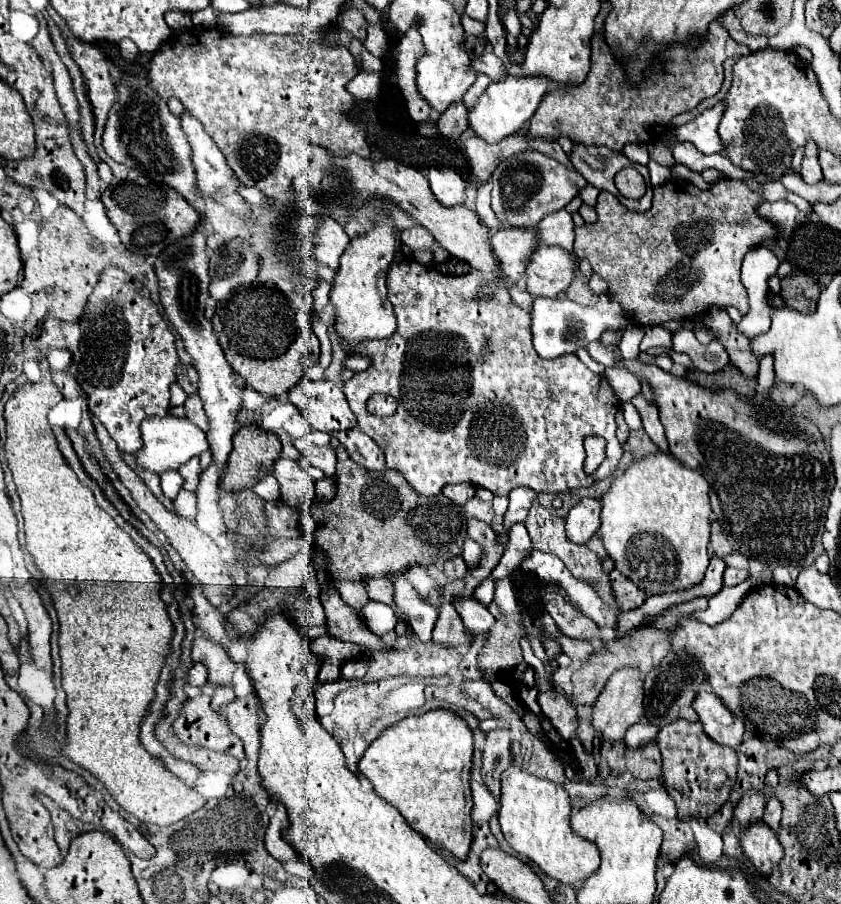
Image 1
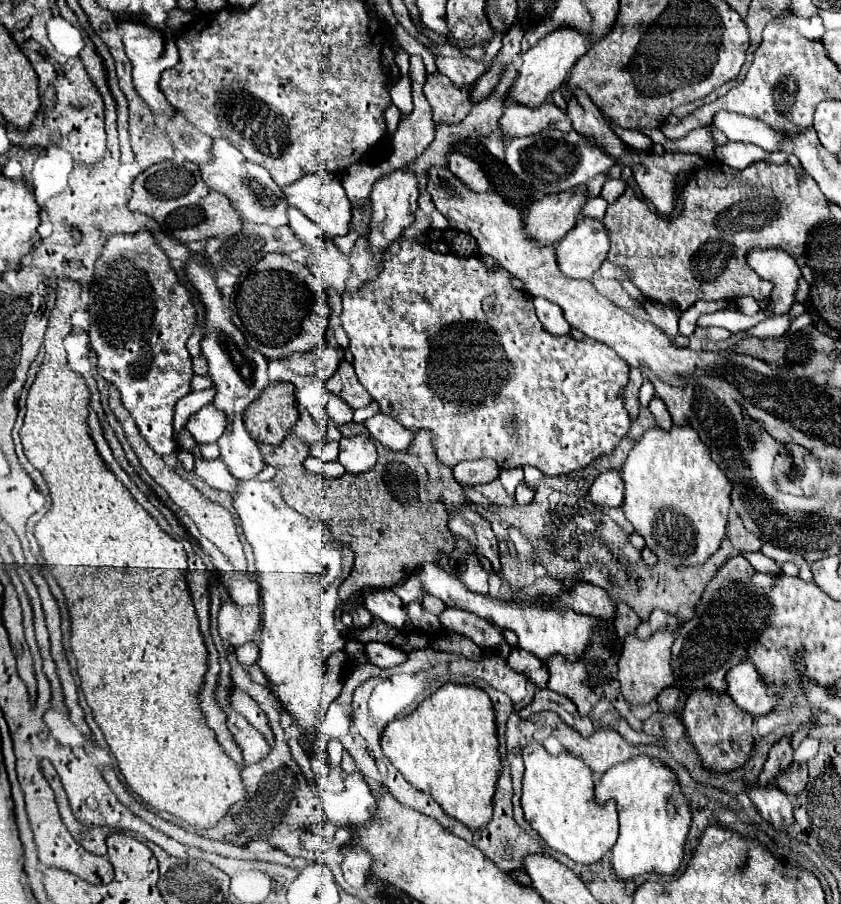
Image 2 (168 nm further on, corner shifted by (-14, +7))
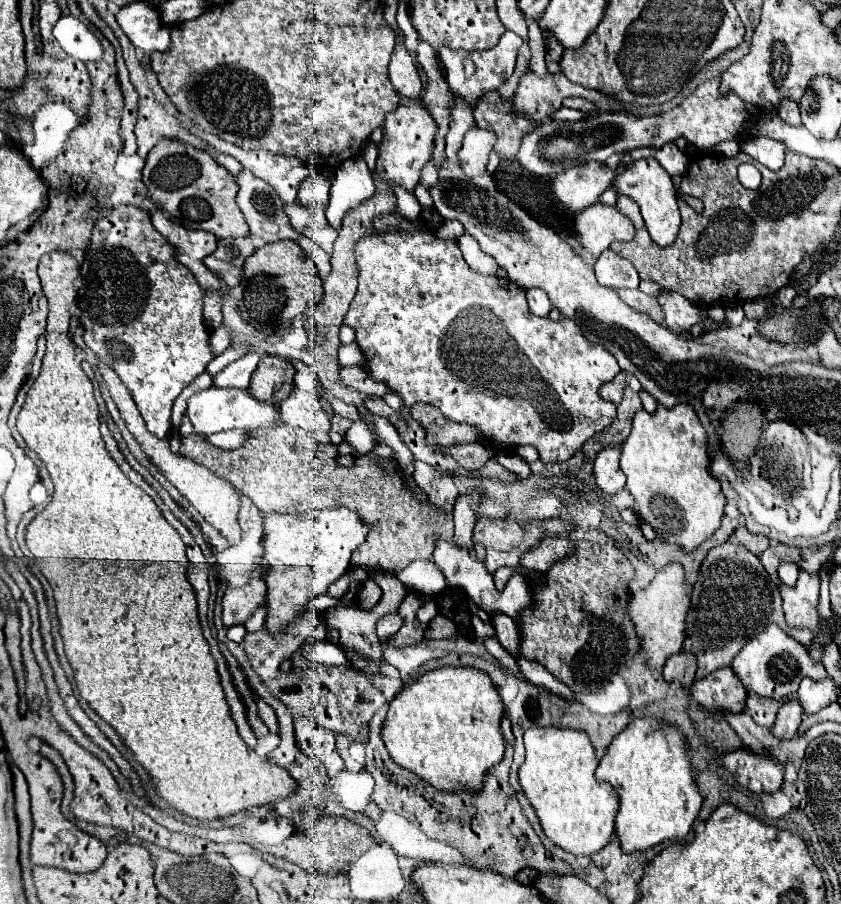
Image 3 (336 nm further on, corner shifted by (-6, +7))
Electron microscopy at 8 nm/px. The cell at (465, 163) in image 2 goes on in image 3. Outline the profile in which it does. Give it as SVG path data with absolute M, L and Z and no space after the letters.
M473 128L471 132L467 132L463 146L457 152L459 166L467 178L477 178L485 172L485 164L489 154L493 152L493 146L495 146L493 132L481 128Z

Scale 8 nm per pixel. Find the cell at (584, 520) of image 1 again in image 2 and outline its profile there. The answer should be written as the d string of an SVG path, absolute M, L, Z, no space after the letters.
M611 468L597 476L597 480L589 490L589 496L595 504L617 508L623 504L623 490L625 490L625 482L621 478L621 470Z

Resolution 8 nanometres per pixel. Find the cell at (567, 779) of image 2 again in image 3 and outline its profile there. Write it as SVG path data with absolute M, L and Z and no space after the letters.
M555 726L549 728L529 728L523 734L525 740L525 762L519 768L519 784L535 808L539 824L545 836L559 848L575 854L575 856L591 856L607 846L613 836L613 822L619 810L619 796L607 782L595 780L595 748L591 746L585 732L579 730L561 730Z

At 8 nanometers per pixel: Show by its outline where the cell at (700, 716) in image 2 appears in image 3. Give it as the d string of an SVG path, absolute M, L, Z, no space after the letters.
M731 668L711 672L703 680L697 680L691 690L691 700L705 712L731 712L739 714L745 710L747 692Z

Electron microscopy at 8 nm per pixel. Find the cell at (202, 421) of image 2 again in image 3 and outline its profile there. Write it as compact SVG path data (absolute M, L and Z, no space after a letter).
M207 388L205 392L195 394L193 398L189 398L189 406L187 406L187 418L193 424L193 430L197 434L215 434L215 432L223 432L223 430L231 430L231 428L269 428L275 420L279 420L279 412L275 406L265 404L265 402L257 402L247 390L237 390L237 388Z

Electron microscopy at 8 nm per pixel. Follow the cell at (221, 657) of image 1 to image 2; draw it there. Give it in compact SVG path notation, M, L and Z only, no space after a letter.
M233 600L221 604L219 610L219 634L223 640L231 644L231 648L239 648L245 642L255 638L255 632L261 624L261 606L237 606Z

